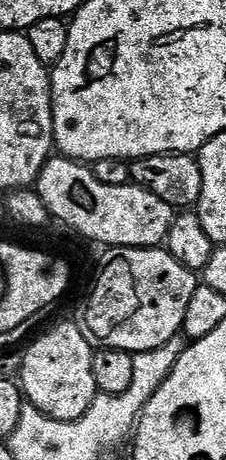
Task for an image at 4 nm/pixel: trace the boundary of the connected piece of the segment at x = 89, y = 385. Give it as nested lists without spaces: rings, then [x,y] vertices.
[[[75,322],[60,323],[53,331],[40,335],[23,352],[18,370],[18,386],[23,398],[41,413],[58,421],[74,421],[90,409],[98,394],[94,381],[94,348],[82,337]]]

